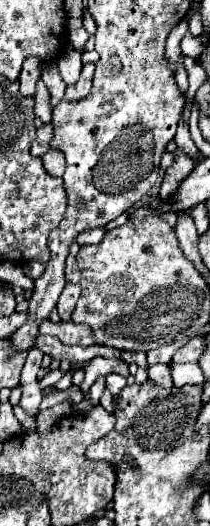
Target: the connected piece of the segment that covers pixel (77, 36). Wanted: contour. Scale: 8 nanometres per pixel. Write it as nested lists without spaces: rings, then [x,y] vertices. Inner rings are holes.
[[[78,28],[78,30],[70,30],[70,34],[68,34],[68,39],[74,46],[75,50],[78,50],[80,52],[84,51],[84,48],[82,48],[86,40],[88,40],[89,34],[84,30],[84,28]]]

